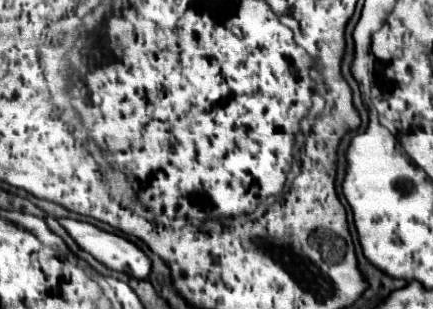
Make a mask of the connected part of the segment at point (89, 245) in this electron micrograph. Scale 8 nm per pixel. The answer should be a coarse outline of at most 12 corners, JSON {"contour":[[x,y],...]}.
{"contour":[[71,218],[59,224],[107,268],[141,280],[149,258],[123,236]]}

